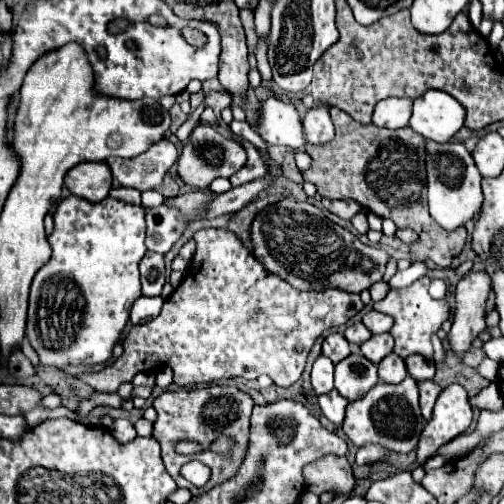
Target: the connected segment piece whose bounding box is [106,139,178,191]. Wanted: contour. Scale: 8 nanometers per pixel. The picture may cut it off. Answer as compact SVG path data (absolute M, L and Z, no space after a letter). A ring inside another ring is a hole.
M160 139L138 157L132 159L110 157L106 159L106 163L120 185L146 191L162 185L164 175L168 173L168 169L174 165L176 159L178 159L178 151L174 143L170 139Z

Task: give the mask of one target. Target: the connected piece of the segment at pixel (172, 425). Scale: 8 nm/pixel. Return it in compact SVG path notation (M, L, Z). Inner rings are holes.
M204 385L200 389L180 389L180 391L164 391L160 397L154 399L154 409L158 411L158 419L154 423L154 431L152 437L162 445L162 459L164 465L168 469L168 473L172 475L172 479L178 483L178 487L188 489L194 497L204 495L206 491L210 491L212 487L216 487L218 483L224 483L226 479L232 479L238 471L240 461L244 461L248 445L250 445L250 413L252 413L252 399L250 395L246 395L244 391L240 391L238 387L230 387L230 385ZM218 435L230 435L236 439L236 447L232 451L232 457L220 459L216 453L210 451L210 443L218 437ZM180 441L192 441L204 447L204 451L196 453L196 455L180 455L176 451L176 445ZM188 459L200 459L202 463L206 463L212 469L212 477L210 481L202 487L196 489L194 485L190 485L182 475L180 475L180 465L184 465Z

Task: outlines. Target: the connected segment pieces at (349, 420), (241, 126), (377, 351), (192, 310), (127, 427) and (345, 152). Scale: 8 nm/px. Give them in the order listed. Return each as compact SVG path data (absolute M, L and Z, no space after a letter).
M406 377L398 385L388 385L388 383L374 385L362 399L348 403L346 419L342 423L346 437L356 447L374 443L388 447L388 451L392 453L408 453L416 449L422 427L424 427L424 419L418 407L418 387L412 377Z
M234 119L232 123L230 123L230 127L232 127L234 133L238 133L238 135L242 135L244 139L248 139L250 143L254 143L258 151L266 151L266 143L258 137L258 133L256 133L246 121L238 121Z
M382 333L382 335L372 335L372 339L362 343L360 351L372 363L380 363L388 353L392 353L392 347L394 347L392 335L390 333Z
M200 229L194 233L194 241L198 249L188 263L188 269L184 271L180 287L164 301L162 313L148 323L132 326L124 339L124 355L110 367L98 373L82 375L82 379L90 387L100 393L116 393L120 383L132 381L136 373L158 371L164 365L172 367L174 383L180 387L192 383L210 383L228 377L258 379L260 375L268 375L278 387L290 387L300 379L306 357L322 331L346 323L364 307L360 295L352 295L340 289L326 289L316 293L290 287L278 275L266 271L260 261L228 229Z
M116 419L114 421L114 427L112 427L112 435L120 443L130 443L136 437L136 429L134 429L134 425L130 421Z
M330 107L330 115L336 127L336 137L326 145L306 147L306 153L312 155L312 167L302 173L304 181L314 183L322 197L354 199L378 217L388 217L398 227L414 229L420 241L410 245L412 261L424 261L428 257L438 267L450 267L452 259L464 249L468 231L464 227L446 231L428 213L426 139L422 139L422 135L414 133L410 127L392 131L372 123L362 125L338 107Z

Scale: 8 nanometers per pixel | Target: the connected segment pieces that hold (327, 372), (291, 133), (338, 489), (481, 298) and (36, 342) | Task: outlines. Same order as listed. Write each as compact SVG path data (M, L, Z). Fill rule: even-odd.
M318 357L312 365L312 387L316 391L316 395L322 393L330 393L334 389L332 383L332 373L334 373L334 363L328 357Z
M274 95L262 103L258 133L264 141L272 145L284 145L292 149L304 147L304 135L298 111L290 103L284 103Z
M328 455L318 463L306 465L304 477L308 491L316 495L322 493L332 493L334 497L350 495L356 487L356 477L352 473L350 463L344 457L340 459L336 455Z
M470 271L458 281L456 287L456 309L454 323L448 333L452 349L462 357L476 335L486 329L486 301L492 291L490 277L486 271Z
M70 195L66 197L58 209L54 211L54 231L48 237L48 243L52 245L52 257L50 261L36 273L32 287L30 287L30 307L28 307L28 323L26 323L26 337L30 341L30 345L34 347L34 351L40 357L42 365L52 365L56 369L64 369L66 365L98 365L104 363L112 357L112 349L118 343L128 319L130 319L130 307L132 303L142 295L140 293L140 271L138 271L138 263L146 253L146 245L144 245L144 231L146 231L146 223L144 223L144 209L140 205L130 205L112 197L106 197L100 203L90 203L82 197Z

